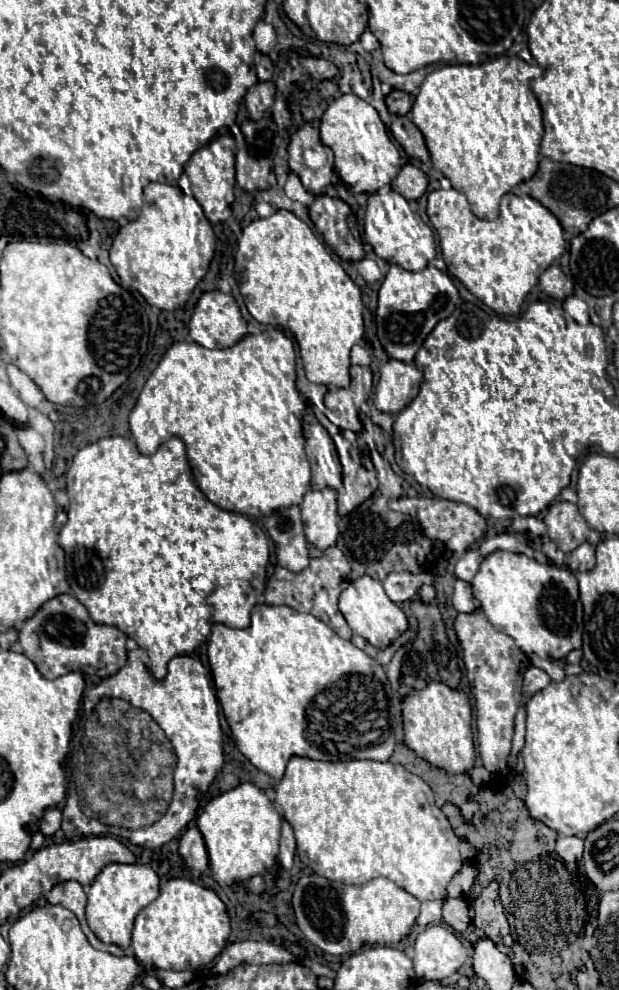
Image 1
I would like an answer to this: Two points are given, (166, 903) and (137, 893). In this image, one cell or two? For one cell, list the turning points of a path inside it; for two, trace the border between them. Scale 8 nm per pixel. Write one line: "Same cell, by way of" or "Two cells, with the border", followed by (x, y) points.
Two cells, with the border (130, 950), (136, 917), (144, 907), (147, 907), (159, 897), (159, 888), (162, 886), (162, 883)

